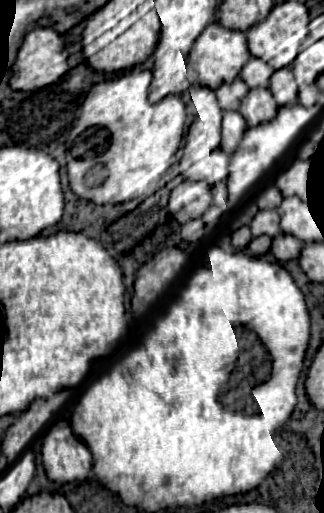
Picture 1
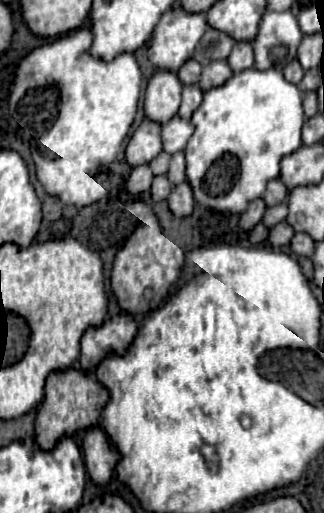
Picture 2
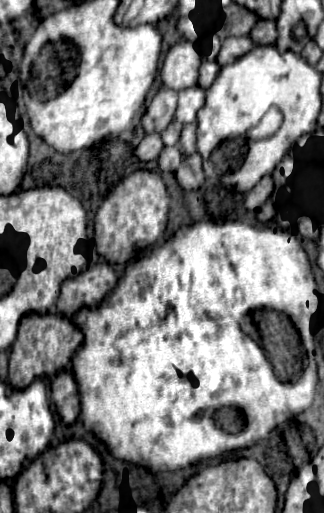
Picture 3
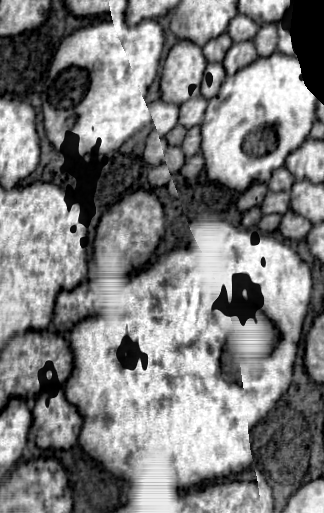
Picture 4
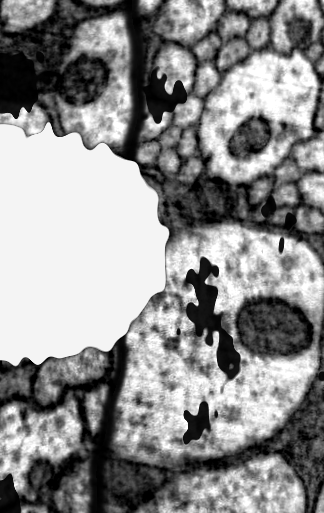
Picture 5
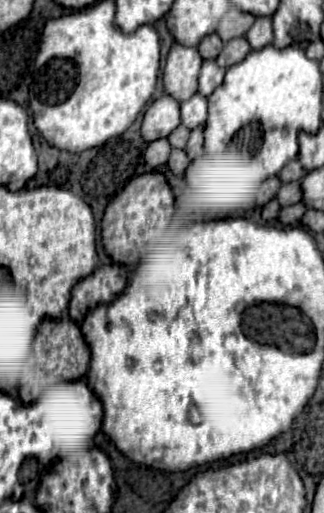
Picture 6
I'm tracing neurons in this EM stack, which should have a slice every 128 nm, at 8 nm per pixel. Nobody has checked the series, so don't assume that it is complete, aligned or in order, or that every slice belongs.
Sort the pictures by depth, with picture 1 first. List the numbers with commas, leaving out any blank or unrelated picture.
1, 4, 5, 6, 2, 3

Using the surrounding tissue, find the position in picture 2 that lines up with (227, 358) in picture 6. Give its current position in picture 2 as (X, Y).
(240, 403)

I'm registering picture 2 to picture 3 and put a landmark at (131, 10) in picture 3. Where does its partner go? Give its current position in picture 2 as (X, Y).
(111, 42)

